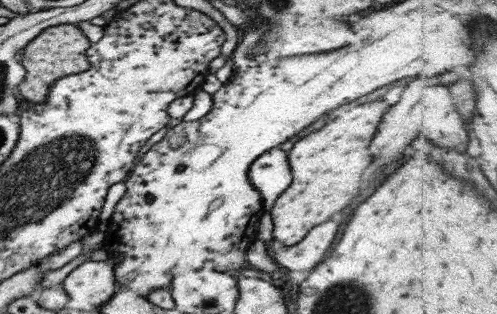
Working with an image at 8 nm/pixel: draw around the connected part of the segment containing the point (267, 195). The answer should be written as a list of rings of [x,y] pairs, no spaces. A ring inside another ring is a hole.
[[[277,146],[259,156],[250,166],[248,177],[259,191],[264,208],[272,210],[276,198],[292,184],[292,172],[288,156]]]

